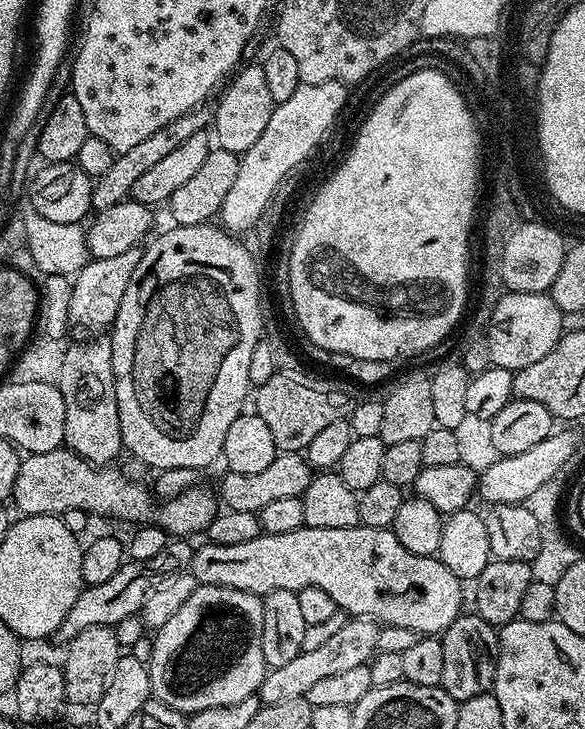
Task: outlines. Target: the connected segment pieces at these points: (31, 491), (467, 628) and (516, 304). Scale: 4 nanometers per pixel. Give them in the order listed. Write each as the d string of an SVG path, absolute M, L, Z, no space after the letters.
M64 446L49 453L25 455L10 500L24 516L54 516L66 510L82 510L93 517L113 516L116 520L144 522L152 508L146 485L123 476L116 466L97 466Z
M461 614L451 626L442 634L442 682L439 687L450 694L457 702L474 698L478 694L489 691L496 677L496 659L500 649L500 637L493 625L475 614Z
M510 292L494 306L494 314L490 318L488 327L488 341L490 342L490 358L497 368L505 368L513 374L526 366L534 366L554 350L564 332L562 318L564 313L552 301L551 295L543 292Z

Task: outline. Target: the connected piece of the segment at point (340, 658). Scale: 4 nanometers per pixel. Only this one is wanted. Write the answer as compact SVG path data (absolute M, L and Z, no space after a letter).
M366 616L345 619L342 630L337 630L327 642L322 642L322 646L300 652L298 658L286 662L286 666L268 668L265 671L258 693L261 705L286 702L286 698L307 696L314 682L351 670L354 666L369 663L376 652L380 630L381 625L375 620L369 620Z

